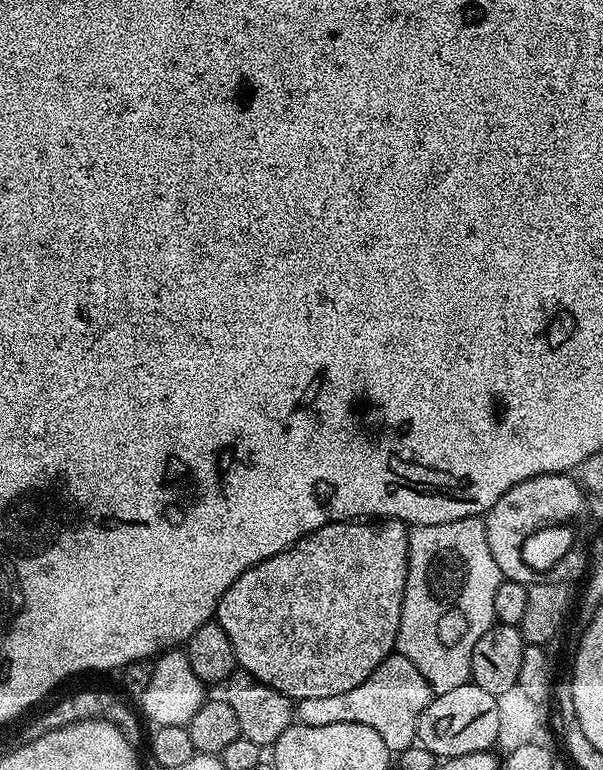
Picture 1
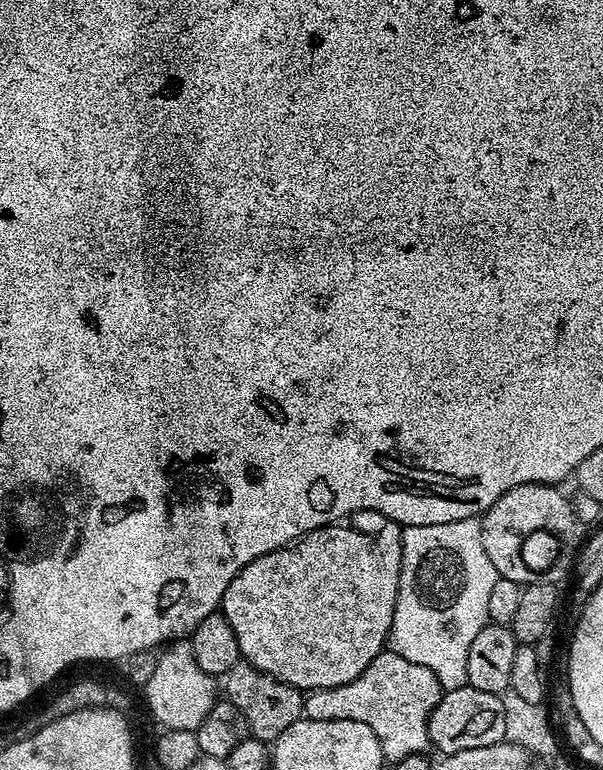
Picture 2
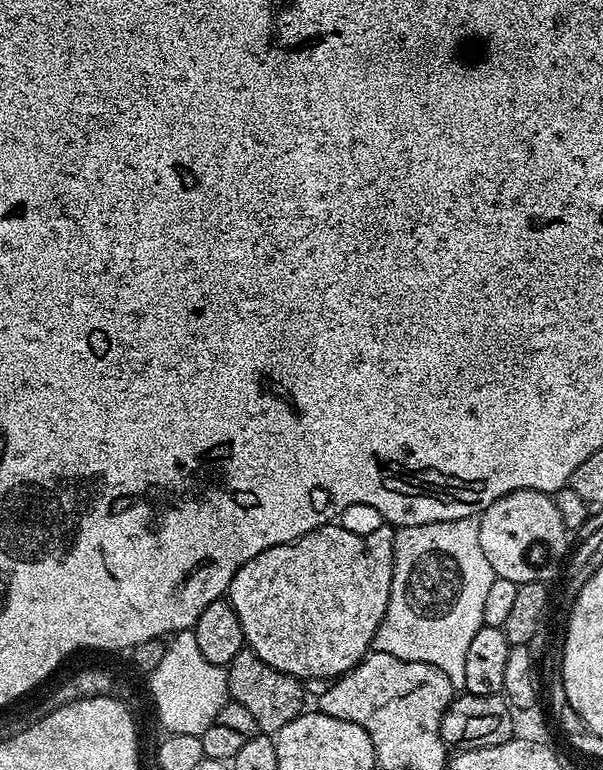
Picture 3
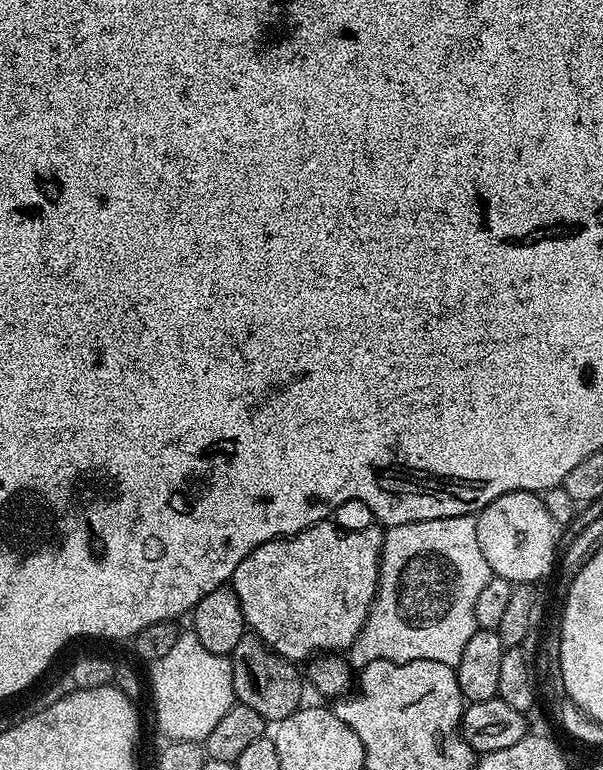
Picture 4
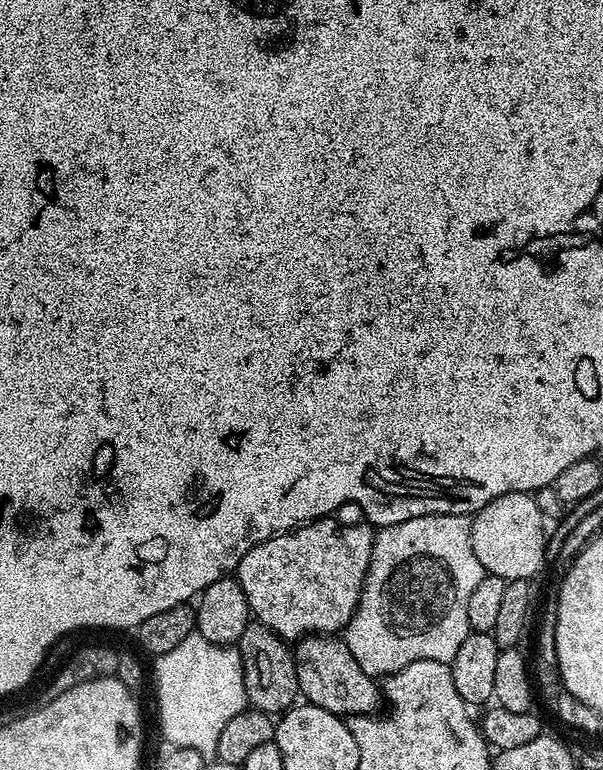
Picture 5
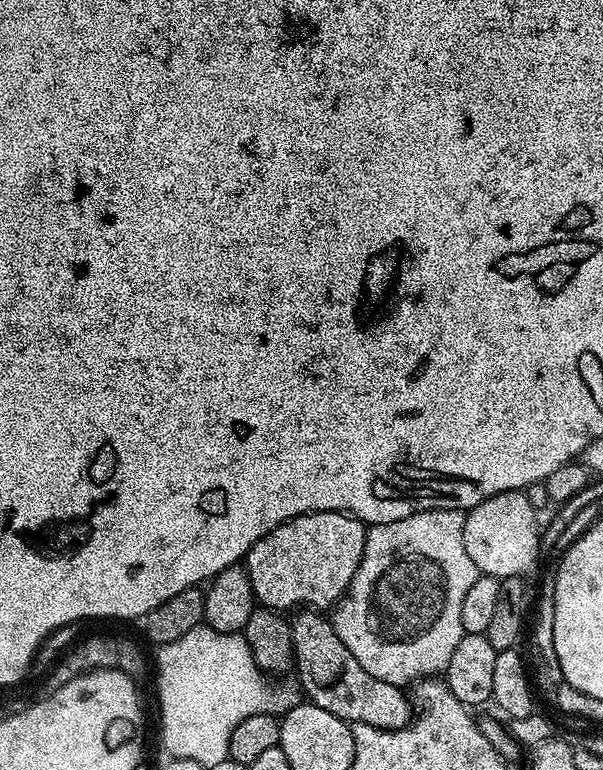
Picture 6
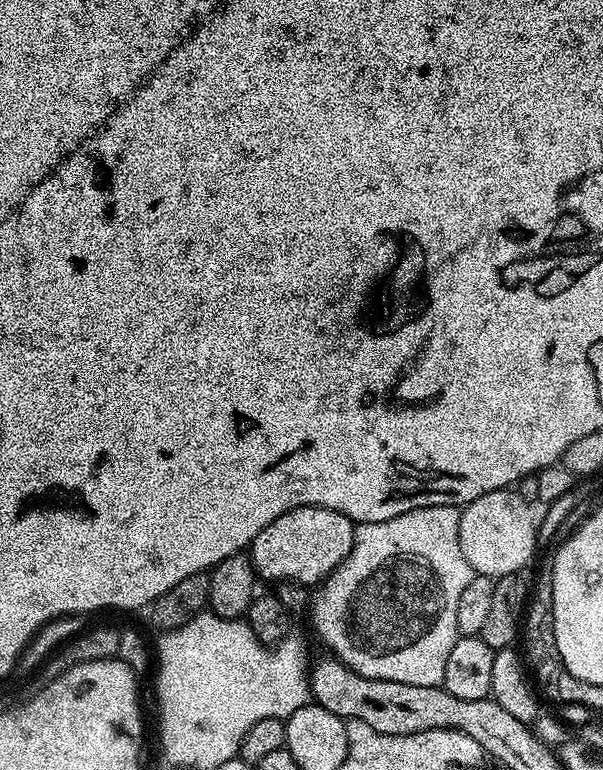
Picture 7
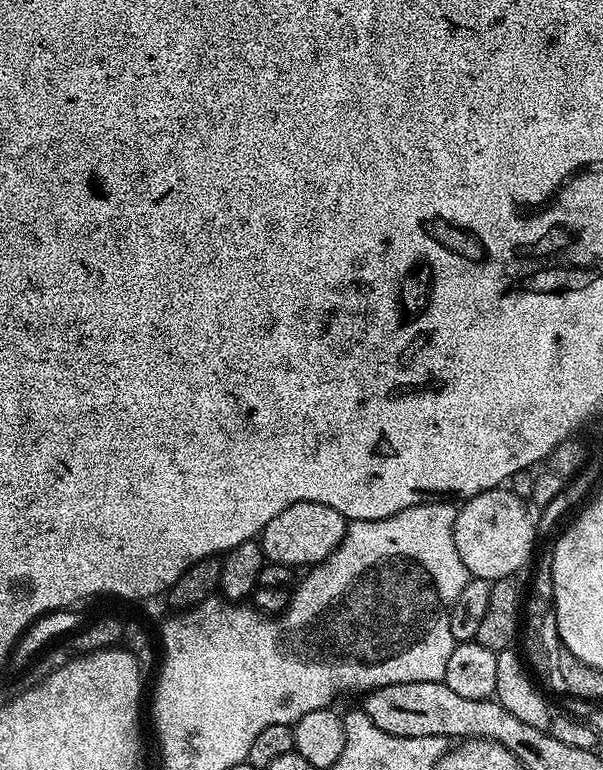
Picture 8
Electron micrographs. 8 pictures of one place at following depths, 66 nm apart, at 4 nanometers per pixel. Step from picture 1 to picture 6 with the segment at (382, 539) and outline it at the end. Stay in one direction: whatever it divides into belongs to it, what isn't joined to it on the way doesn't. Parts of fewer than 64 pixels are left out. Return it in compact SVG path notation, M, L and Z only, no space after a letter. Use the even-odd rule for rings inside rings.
M307 512L279 524L248 551L252 593L263 607L273 610L335 608L362 560L365 531L364 521L347 512Z

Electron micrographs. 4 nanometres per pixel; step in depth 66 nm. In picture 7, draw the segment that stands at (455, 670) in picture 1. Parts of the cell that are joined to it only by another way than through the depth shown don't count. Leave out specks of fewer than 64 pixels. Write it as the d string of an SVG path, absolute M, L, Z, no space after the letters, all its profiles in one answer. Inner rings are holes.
M443 504L442 506L426 506L412 508L406 514L398 514L398 518L390 518L386 522L366 522L356 524L354 542L350 546L350 554L346 554L343 562L325 578L323 584L315 589L310 600L312 612L312 628L320 635L320 640L329 648L333 657L345 664L350 670L375 680L390 682L406 682L406 686L430 686L439 688L443 685L446 674L446 657L454 650L454 642L458 638L458 602L462 598L462 590L471 582L474 575L470 562L466 562L466 554L462 554L460 545L459 507Z

